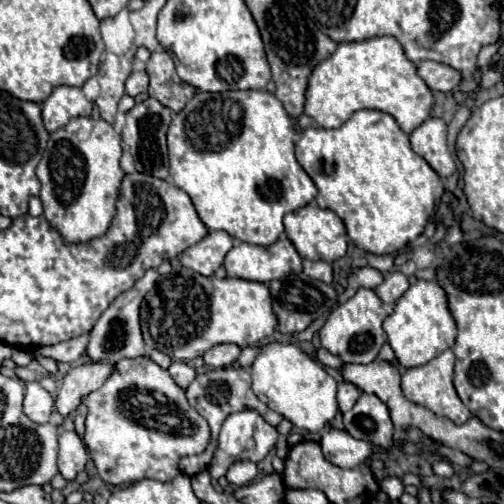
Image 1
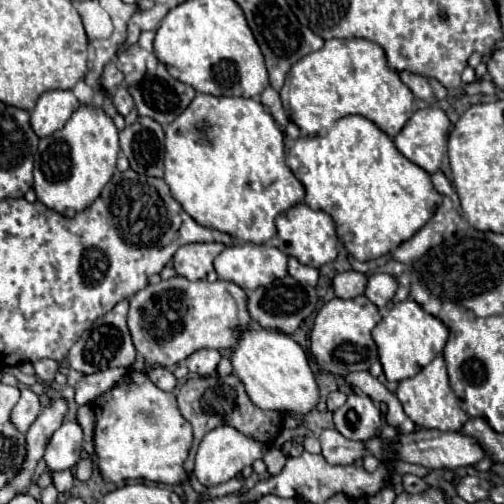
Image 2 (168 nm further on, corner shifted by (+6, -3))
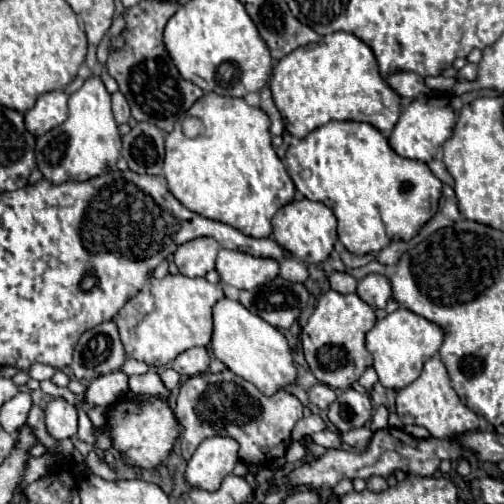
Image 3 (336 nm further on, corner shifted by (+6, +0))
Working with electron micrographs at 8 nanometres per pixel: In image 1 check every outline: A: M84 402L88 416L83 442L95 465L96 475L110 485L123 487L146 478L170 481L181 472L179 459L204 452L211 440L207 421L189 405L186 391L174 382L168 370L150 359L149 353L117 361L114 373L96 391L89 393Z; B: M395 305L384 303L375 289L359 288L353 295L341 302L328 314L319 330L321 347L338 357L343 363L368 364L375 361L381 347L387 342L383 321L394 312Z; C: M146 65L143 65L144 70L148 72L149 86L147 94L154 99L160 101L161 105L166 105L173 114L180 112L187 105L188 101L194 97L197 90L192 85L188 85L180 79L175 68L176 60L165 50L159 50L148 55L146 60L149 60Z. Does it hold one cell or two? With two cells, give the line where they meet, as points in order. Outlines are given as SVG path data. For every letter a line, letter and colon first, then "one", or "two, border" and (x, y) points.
A: one
B: one
C: one

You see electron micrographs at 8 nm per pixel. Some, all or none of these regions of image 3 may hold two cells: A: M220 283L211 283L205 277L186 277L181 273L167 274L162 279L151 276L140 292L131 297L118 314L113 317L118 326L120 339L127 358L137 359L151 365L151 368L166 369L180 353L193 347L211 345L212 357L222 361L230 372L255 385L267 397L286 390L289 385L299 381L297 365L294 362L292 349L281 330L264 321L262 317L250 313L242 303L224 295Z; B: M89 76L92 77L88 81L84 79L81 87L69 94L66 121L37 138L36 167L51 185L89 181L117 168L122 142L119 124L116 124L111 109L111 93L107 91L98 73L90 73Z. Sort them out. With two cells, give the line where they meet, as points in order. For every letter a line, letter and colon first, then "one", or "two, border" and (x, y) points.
A: two, border (225, 297), (221, 298), (213, 306), (211, 344)
B: one

